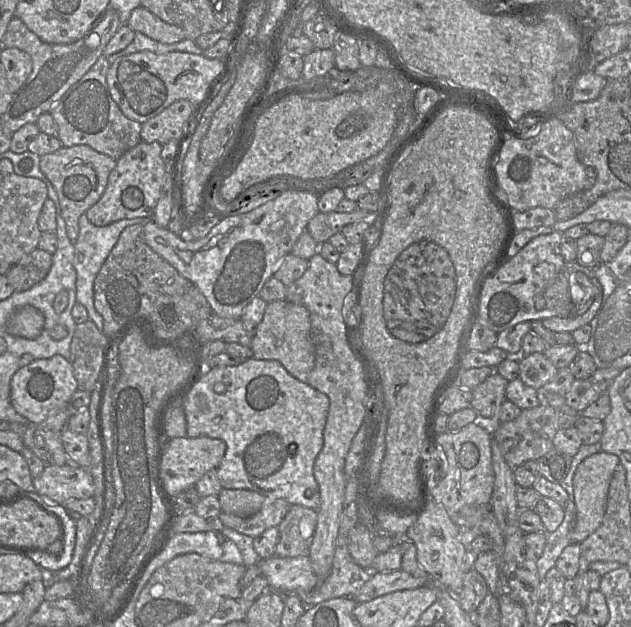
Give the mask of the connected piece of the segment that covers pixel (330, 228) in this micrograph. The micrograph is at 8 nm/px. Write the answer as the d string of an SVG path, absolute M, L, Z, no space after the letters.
M360 208L349 213L319 212L309 221L307 232L320 245L328 241L335 233L341 232L343 227L348 224L359 221L369 223L373 218L373 213Z

